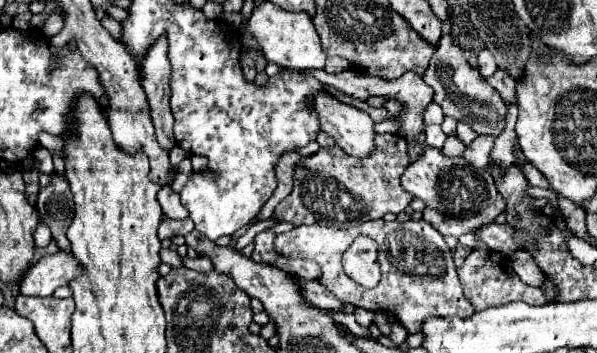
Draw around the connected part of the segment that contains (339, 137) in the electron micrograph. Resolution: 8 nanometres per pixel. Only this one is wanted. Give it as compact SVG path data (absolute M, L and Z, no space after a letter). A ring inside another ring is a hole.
M328 94L328 96L318 96L318 118L322 120L322 130L326 134L330 134L346 154L356 156L356 158L366 158L372 154L376 130L374 130L372 118L366 112L362 112L346 102L340 102L338 98Z

